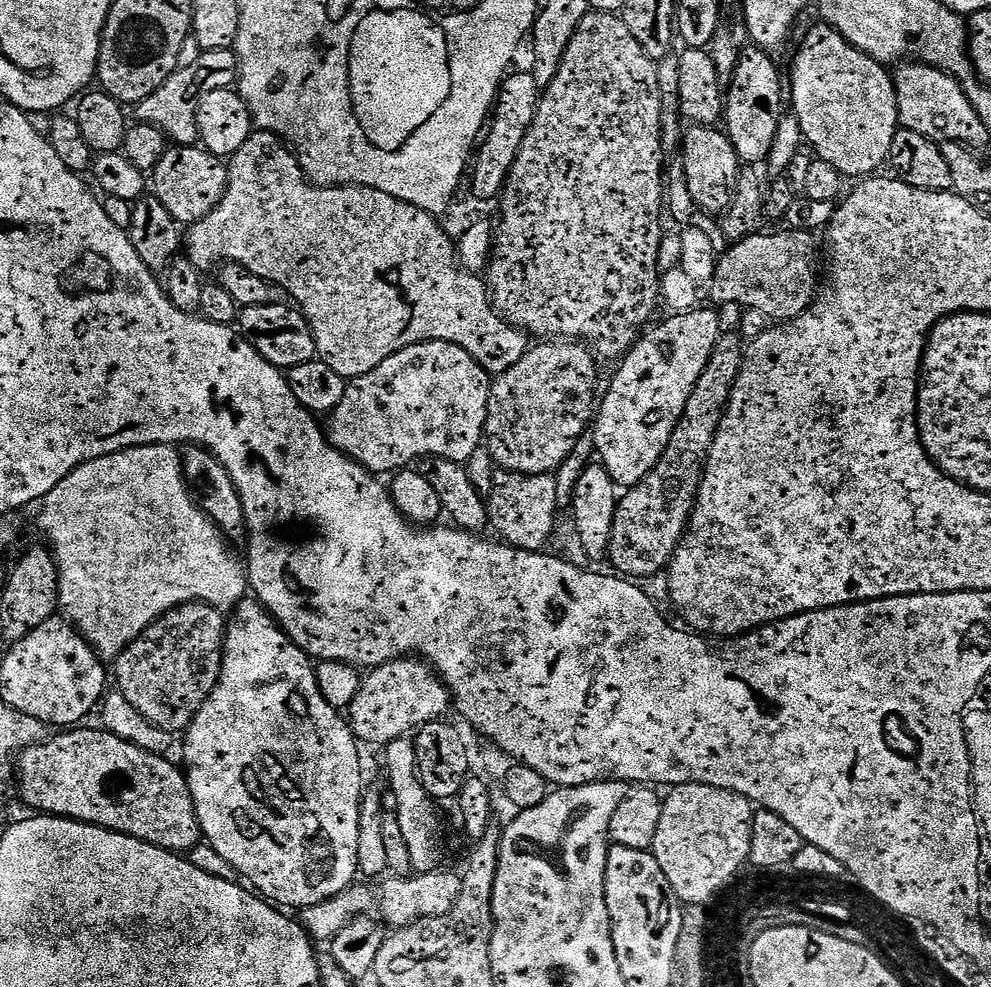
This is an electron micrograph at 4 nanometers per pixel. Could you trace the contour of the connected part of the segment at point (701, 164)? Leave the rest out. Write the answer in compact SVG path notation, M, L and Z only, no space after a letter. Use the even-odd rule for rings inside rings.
M696 126L690 131L685 133L682 142L685 184L689 187L690 198L701 213L723 217L732 206L732 196L736 194L736 181L740 175L736 151L727 133L718 133L718 130L708 126Z

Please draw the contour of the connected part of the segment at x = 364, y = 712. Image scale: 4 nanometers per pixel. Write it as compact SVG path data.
M402 660L397 663L397 672L388 672L385 665L369 671L361 681L361 686L348 709L348 721L351 730L359 743L387 747L394 740L405 739L428 724L443 721L452 710L451 693L443 686L440 690L440 708L432 708L432 716L424 716L420 720L420 704L428 704L428 696L436 696L432 692L432 684L441 684L433 669L420 660Z

